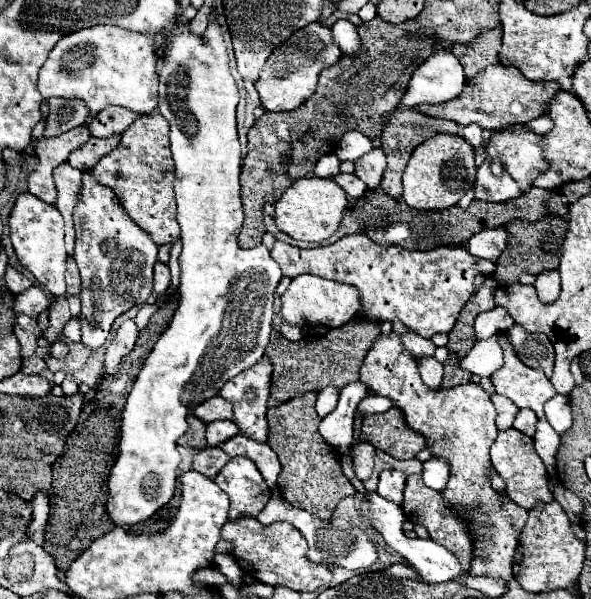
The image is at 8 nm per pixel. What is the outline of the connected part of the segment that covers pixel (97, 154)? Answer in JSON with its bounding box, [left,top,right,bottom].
[68,135,122,171]

